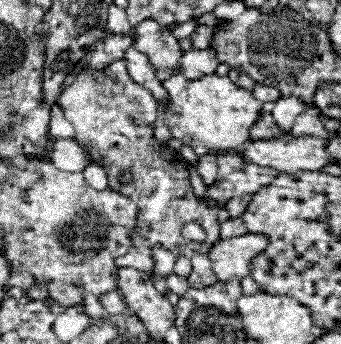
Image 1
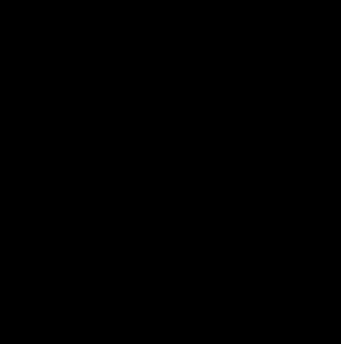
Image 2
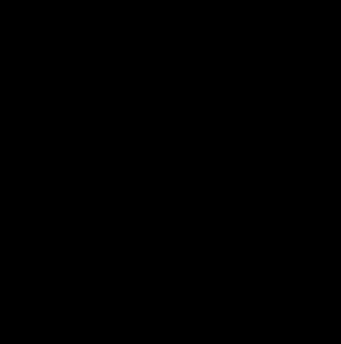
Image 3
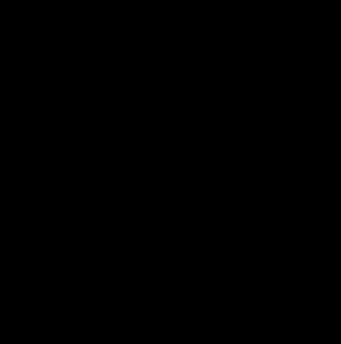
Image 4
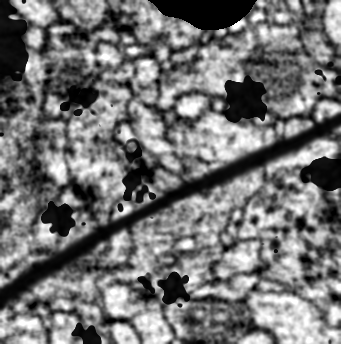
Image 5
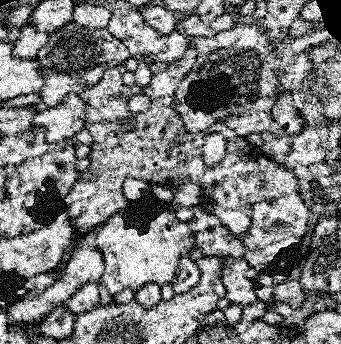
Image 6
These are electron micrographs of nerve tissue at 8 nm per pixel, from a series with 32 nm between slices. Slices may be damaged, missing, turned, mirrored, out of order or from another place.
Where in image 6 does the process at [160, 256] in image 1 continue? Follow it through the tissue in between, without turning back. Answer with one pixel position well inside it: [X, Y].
[142, 75]

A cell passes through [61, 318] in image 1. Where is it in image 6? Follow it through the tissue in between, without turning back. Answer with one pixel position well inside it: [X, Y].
[211, 5]

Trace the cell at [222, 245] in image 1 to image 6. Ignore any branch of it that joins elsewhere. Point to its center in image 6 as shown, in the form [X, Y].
[59, 122]

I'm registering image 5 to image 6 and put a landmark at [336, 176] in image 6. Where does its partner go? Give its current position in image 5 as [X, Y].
[30, 149]

